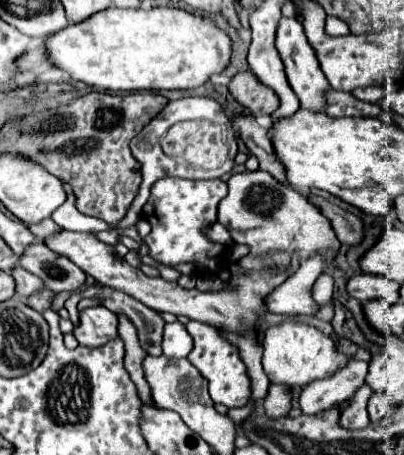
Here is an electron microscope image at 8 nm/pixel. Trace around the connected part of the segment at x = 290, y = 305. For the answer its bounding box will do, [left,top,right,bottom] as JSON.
[264,255,324,315]

